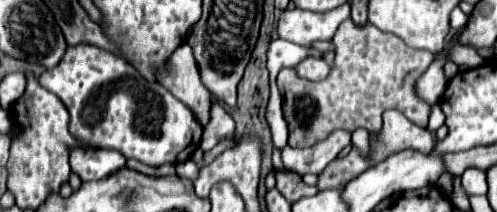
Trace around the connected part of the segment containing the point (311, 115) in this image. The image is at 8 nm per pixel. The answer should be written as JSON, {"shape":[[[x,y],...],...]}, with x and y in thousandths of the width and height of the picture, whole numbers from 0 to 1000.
{"shape":[[[706,90],[690,99],[670,175],[674,212],[674,288],[662,354],[650,382],[618,382],[598,354],[594,325],[565,325],[557,354],[557,410],[569,458],[569,542],[581,580],[581,693],[626,693],[630,675],[654,656],[674,608],[714,618],[718,599],[734,599],[738,618],[763,618],[767,599],[767,533],[775,514],[803,514],[823,561],[847,599],[859,599],[859,561],[867,533],[867,495],[839,467],[835,448],[835,382],[851,335],[871,297],[871,250],[843,241],[811,212],[803,175],[787,156],[771,156],[746,108],[722,127]]]}

